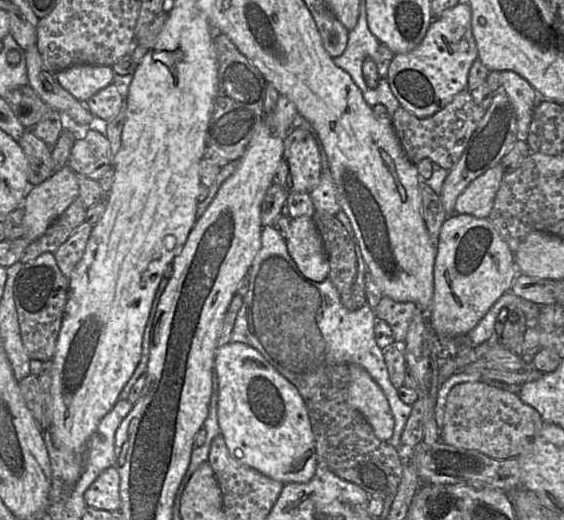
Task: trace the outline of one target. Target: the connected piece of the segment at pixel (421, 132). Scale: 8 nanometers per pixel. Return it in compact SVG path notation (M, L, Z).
M468 90L457 94L442 110L427 118L418 118L404 107L400 106L391 117L393 127L408 158L418 163L429 158L446 170L451 170L472 134L476 130L487 109L478 106Z

